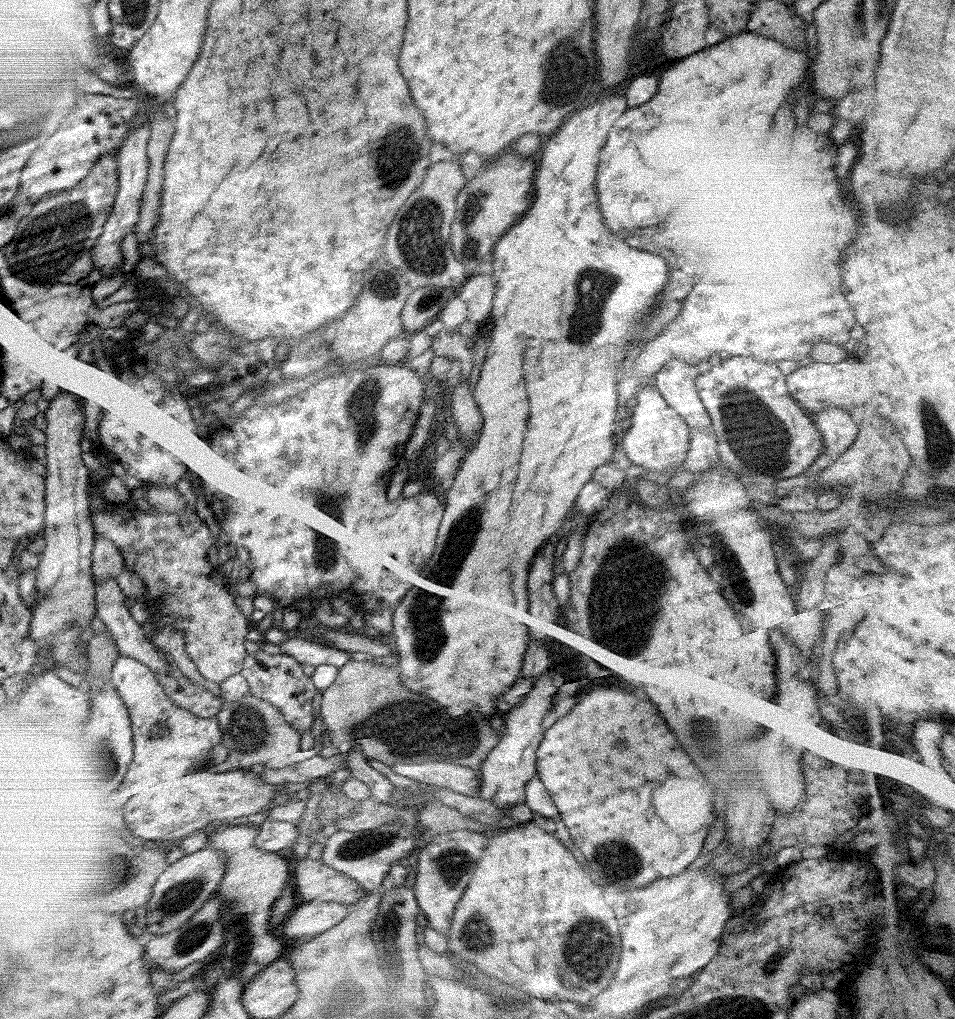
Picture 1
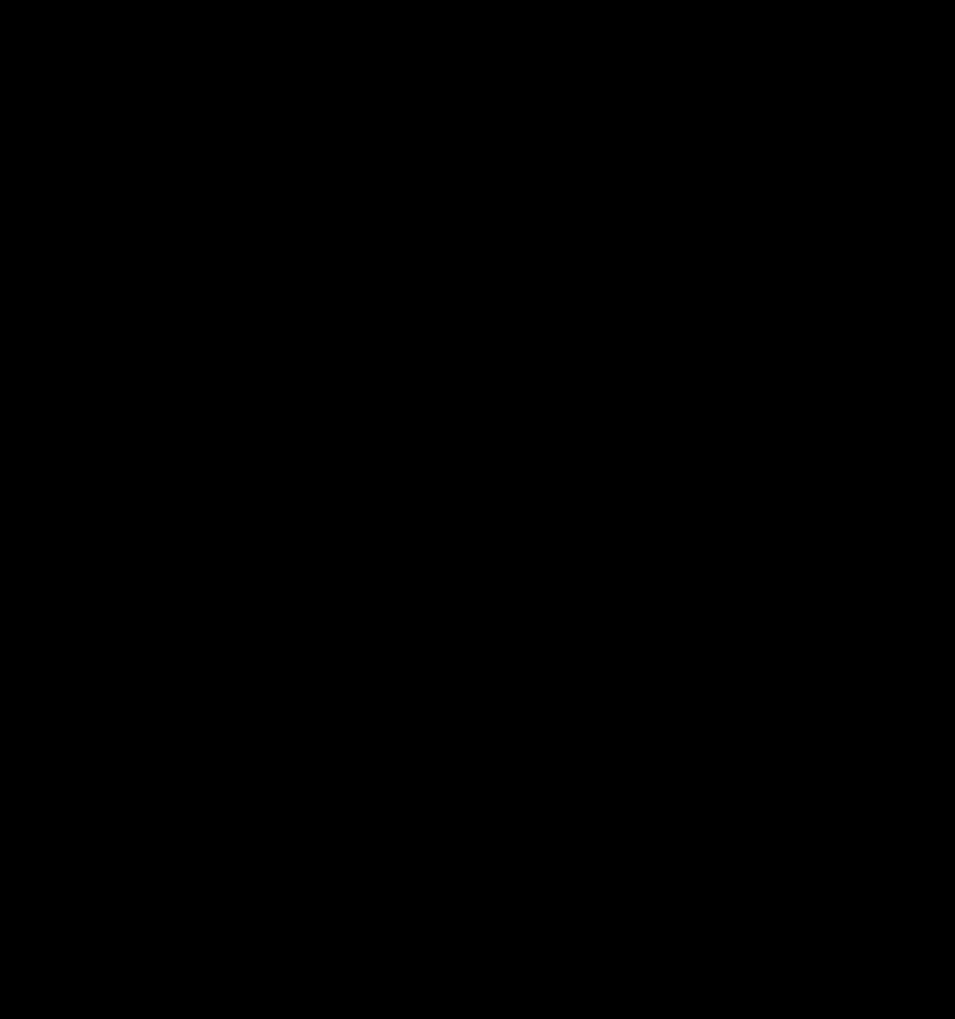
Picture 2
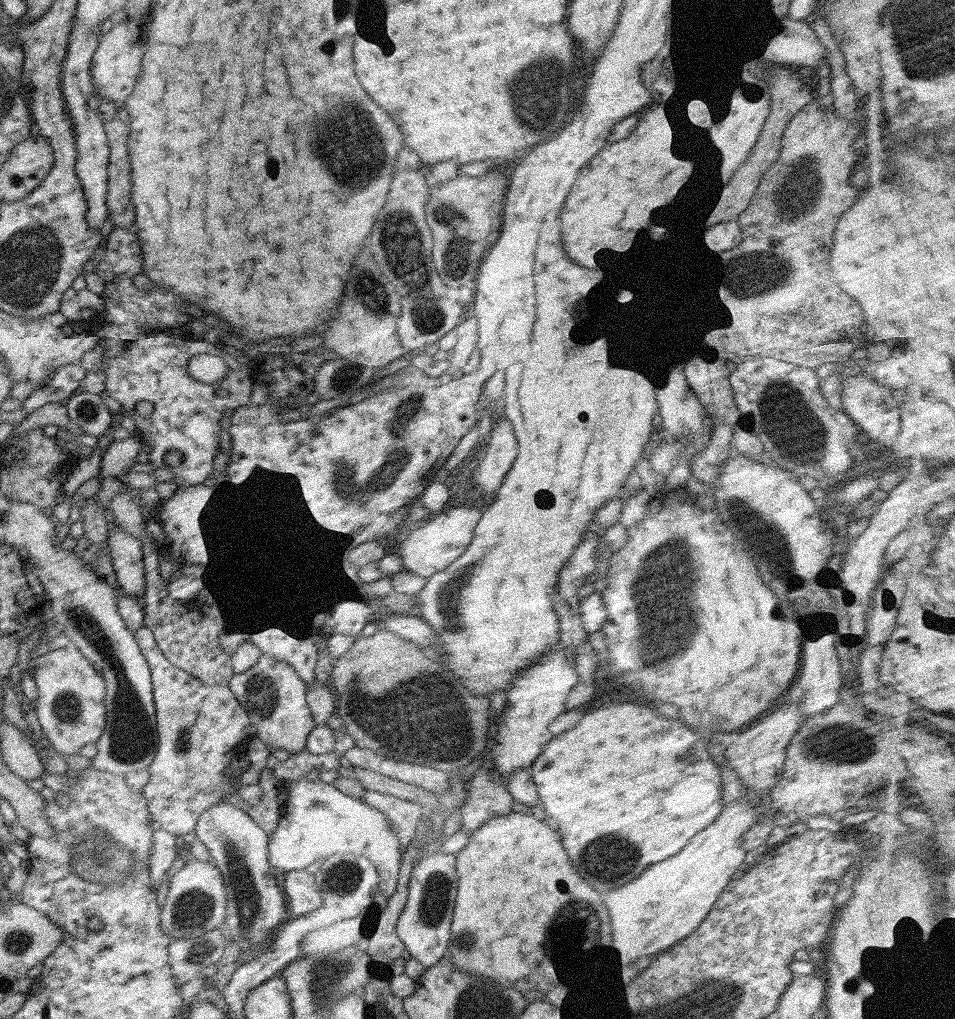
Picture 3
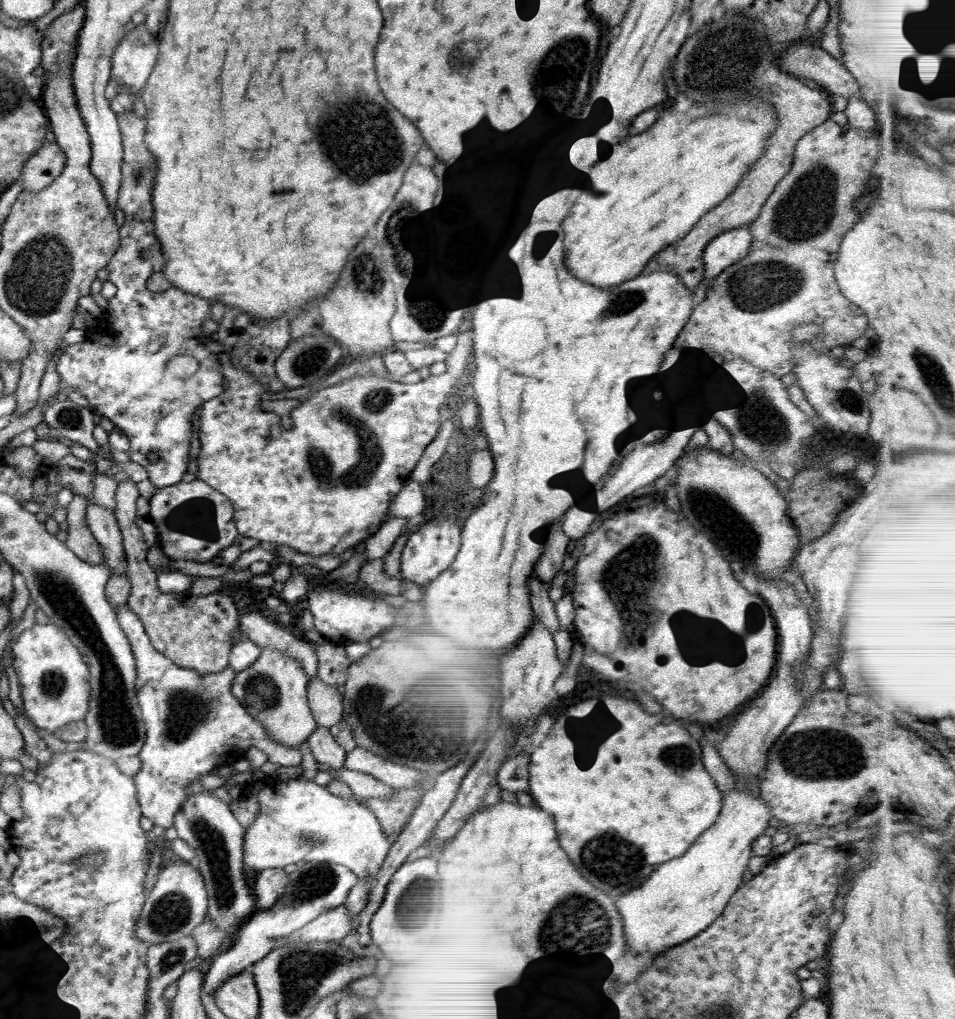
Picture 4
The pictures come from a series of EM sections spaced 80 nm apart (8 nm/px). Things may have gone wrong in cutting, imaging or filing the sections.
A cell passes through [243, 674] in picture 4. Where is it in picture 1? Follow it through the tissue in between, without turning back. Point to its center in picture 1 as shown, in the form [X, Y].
[263, 744]

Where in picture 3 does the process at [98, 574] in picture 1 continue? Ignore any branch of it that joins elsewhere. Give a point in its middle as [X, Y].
[124, 507]

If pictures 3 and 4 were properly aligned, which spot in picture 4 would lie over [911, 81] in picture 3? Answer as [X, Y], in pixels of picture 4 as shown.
[924, 110]

